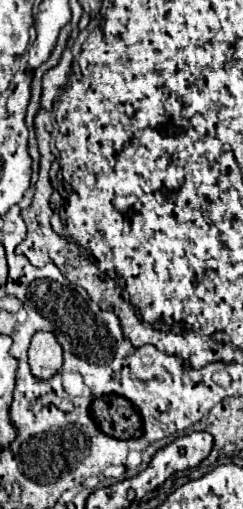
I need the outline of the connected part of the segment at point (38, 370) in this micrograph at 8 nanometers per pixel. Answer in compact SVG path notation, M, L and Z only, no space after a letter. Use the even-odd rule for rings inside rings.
M38 332L28 350L30 372L38 380L52 378L62 368L62 348L52 332Z

